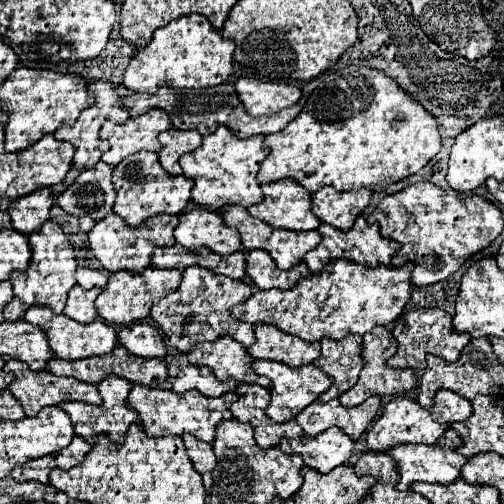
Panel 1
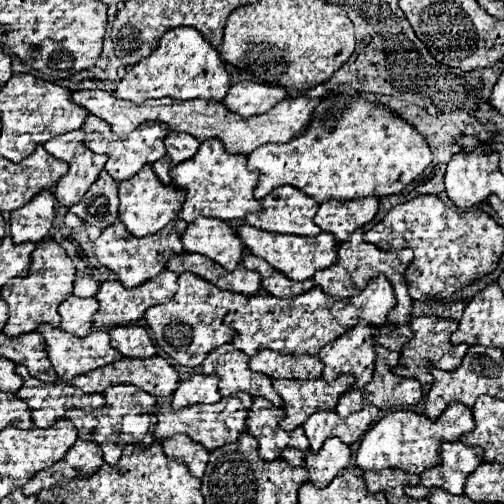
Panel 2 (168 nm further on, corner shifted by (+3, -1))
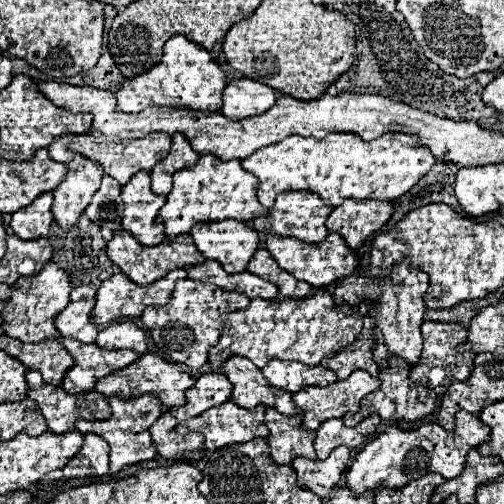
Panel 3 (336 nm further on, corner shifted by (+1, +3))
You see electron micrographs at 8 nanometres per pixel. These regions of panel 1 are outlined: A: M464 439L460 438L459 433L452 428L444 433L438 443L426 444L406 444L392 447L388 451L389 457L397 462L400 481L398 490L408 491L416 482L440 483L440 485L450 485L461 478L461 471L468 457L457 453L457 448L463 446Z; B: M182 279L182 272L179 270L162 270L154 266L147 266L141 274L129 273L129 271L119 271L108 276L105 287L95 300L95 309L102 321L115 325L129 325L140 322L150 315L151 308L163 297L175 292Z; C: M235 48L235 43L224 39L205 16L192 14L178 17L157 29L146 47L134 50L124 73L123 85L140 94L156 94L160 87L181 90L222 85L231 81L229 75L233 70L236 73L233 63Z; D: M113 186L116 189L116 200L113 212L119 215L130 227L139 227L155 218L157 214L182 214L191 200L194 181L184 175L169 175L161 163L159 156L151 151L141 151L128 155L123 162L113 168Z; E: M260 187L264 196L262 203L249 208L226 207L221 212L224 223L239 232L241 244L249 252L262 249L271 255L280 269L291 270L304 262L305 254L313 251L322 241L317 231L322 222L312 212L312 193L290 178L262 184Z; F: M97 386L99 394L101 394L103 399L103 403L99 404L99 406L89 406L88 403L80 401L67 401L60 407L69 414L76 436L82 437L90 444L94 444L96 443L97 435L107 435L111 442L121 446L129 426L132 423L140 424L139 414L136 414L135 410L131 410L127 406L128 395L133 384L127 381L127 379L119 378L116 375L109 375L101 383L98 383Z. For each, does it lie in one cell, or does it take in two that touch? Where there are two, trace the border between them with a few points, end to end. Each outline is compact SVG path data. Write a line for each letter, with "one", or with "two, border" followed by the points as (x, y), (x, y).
A: one
B: one
C: one
D: one
E: two, border (247, 208), (246, 210), (252, 216), (275, 228), (316, 230)
F: one

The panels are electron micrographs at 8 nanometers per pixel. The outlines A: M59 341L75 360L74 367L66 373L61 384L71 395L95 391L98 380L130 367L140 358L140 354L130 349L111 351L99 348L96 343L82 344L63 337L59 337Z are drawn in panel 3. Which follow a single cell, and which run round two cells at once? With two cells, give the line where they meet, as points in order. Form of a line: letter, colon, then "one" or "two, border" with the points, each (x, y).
A: one

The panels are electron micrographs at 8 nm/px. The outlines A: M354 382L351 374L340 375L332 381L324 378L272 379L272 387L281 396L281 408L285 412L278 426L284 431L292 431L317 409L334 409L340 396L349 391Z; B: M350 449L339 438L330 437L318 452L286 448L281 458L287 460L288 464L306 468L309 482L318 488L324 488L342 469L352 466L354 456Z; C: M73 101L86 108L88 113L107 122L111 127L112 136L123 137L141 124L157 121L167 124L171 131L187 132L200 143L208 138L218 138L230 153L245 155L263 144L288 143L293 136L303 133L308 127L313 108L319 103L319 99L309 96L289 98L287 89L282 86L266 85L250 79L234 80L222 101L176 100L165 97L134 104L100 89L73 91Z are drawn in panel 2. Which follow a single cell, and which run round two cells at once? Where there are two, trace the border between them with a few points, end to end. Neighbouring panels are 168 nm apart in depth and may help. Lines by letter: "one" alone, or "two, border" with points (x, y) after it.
A: one
B: one
C: two, border (288, 98), (276, 103), (264, 113), (248, 117), (241, 117), (229, 109), (223, 101)

